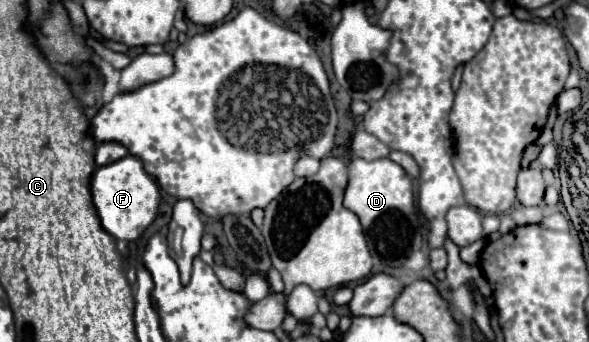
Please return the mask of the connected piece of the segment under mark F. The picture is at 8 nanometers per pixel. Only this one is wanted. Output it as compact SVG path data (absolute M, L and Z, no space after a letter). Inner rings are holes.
M126 155L116 163L98 167L90 179L90 191L102 227L114 239L124 239L124 241L136 241L146 231L146 227L154 221L158 205L162 201L156 181L142 169L140 159L136 159L134 155Z

